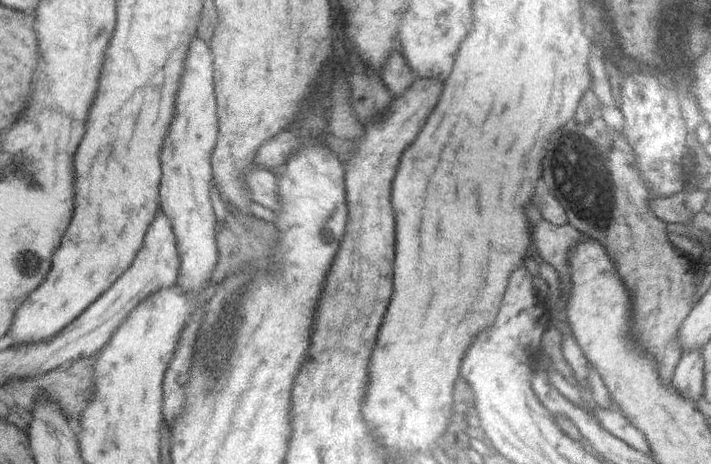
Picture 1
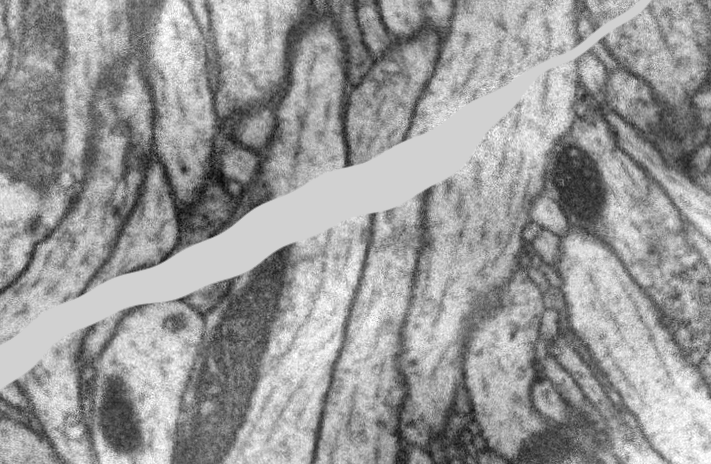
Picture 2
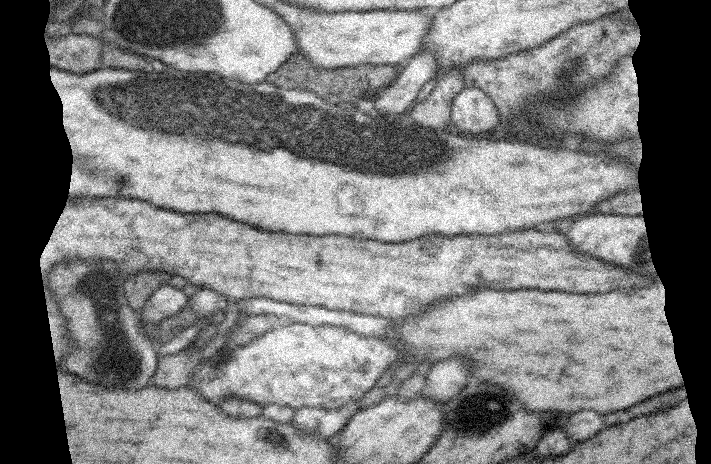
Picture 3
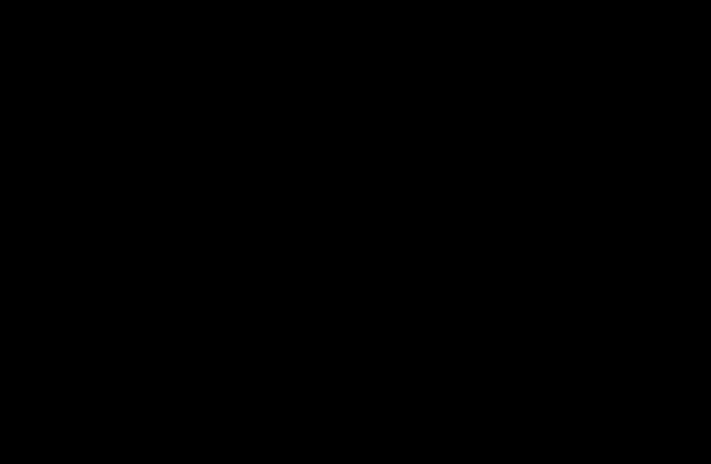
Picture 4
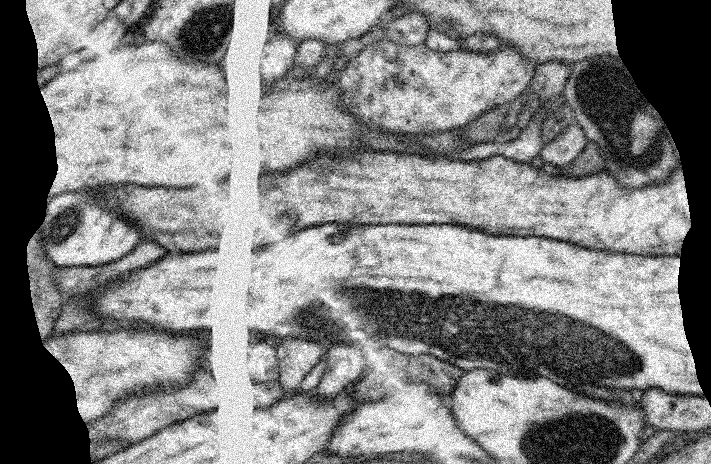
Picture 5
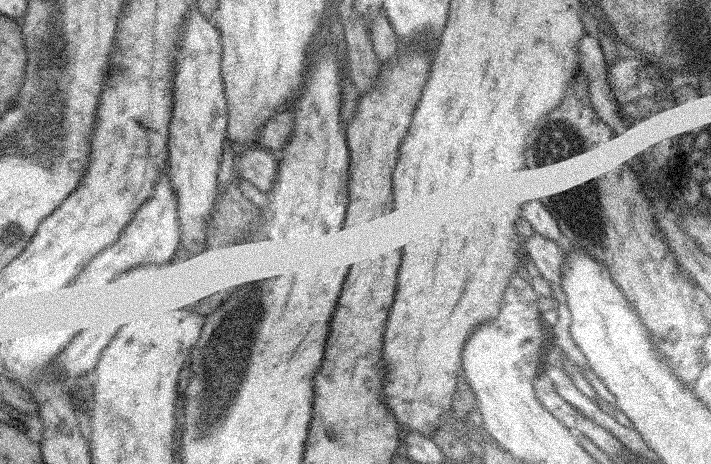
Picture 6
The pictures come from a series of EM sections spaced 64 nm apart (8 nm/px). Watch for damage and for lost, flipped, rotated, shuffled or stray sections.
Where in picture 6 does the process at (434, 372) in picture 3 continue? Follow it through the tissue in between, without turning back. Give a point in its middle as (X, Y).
(544, 224)

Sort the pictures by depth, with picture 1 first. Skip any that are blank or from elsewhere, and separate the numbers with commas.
1, 6, 2, 5, 3

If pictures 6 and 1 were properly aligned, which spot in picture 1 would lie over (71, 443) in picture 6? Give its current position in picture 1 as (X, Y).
(54, 432)

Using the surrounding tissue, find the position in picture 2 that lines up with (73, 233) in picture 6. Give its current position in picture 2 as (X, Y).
(69, 257)

